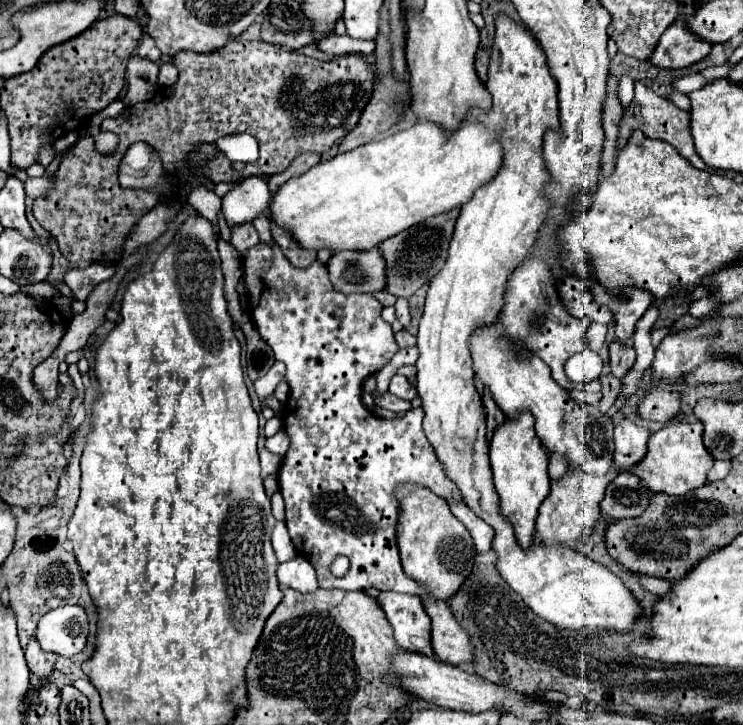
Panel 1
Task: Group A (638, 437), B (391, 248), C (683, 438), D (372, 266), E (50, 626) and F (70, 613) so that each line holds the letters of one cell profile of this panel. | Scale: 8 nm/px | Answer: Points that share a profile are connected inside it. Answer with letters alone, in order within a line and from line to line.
A
B
C
D
E F

